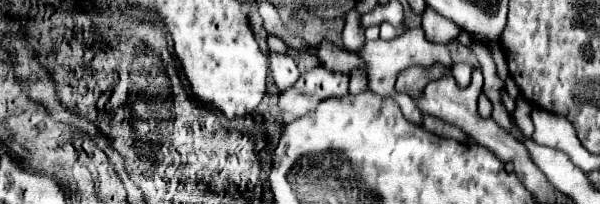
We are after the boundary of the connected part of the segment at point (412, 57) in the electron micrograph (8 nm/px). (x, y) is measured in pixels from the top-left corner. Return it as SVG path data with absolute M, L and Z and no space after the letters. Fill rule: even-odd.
M415 28L415 30L405 30L403 34L399 34L397 38L393 40L367 40L363 44L363 48L357 52L359 58L363 58L365 66L369 64L369 70L367 70L367 76L369 76L369 88L379 94L379 96L389 96L400 107L401 112L409 121L415 124L421 124L422 114L421 111L415 106L413 100L404 93L398 93L395 90L395 80L397 80L397 74L409 66L431 66L435 62L441 62L441 64L447 64L451 66L451 56L449 56L449 50L447 46L443 44L431 44L425 40L423 36L423 30L421 28Z

